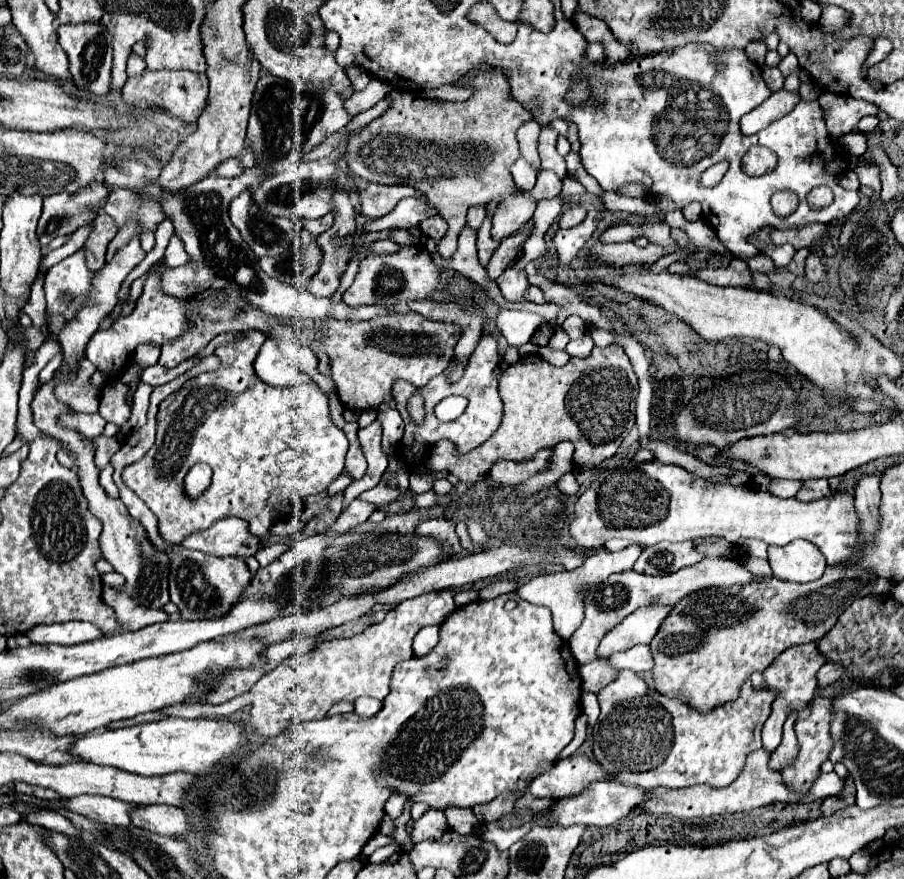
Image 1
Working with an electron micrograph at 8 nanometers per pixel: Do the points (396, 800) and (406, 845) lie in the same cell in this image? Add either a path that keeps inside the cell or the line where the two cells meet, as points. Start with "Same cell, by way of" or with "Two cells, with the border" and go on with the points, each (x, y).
Two cells, with the border (394, 820), (402, 815), (403, 810), (405, 809), (407, 798)

